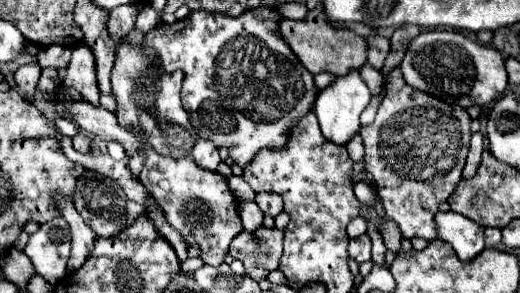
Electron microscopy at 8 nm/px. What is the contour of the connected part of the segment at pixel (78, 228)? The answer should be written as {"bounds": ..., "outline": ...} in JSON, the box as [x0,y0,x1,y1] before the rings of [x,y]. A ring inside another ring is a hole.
{"bounds":[55,197,97,271],"outline":[[[55,197],[55,201],[59,203],[63,217],[67,219],[71,231],[73,231],[73,243],[71,243],[71,259],[67,269],[69,271],[77,271],[83,267],[83,263],[89,259],[89,255],[93,253],[93,243],[97,241],[97,235],[83,223],[81,215],[75,211],[71,199],[63,199],[63,197]]]}

